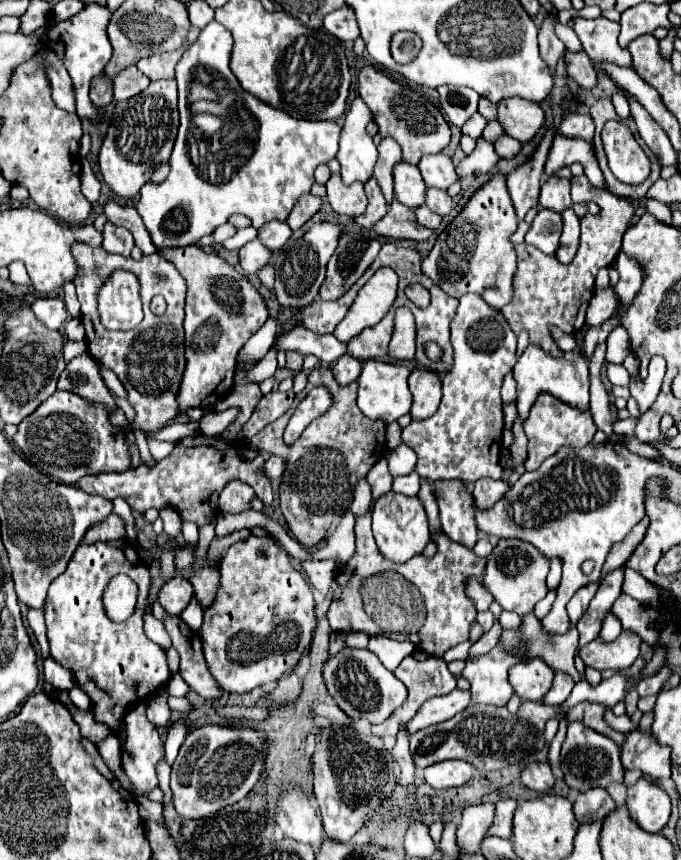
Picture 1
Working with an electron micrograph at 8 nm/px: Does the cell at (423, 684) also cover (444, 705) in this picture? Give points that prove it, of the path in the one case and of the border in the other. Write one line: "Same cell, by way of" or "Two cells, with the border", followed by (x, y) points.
Two cells, with the border (405, 725), (416, 715), (416, 712), (422, 707), (422, 704), (426, 703), (426, 700), (449, 694), (457, 688)

